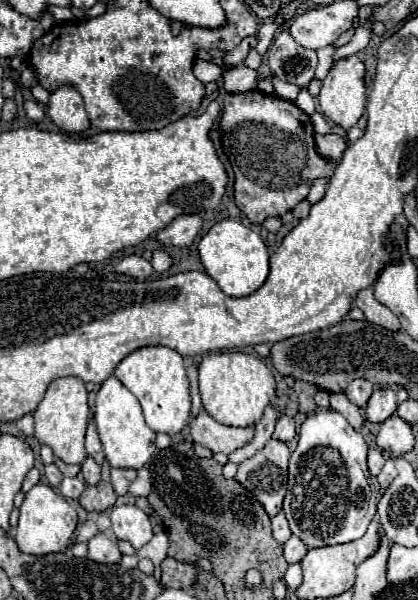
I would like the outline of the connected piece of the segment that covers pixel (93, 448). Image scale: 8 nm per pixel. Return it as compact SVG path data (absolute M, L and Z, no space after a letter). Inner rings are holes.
M89 423L89 427L87 427L85 447L87 447L87 455L91 455L99 465L105 463L105 455L103 455L103 447L101 447L101 441L99 441L99 435L97 435L97 429L95 429L95 423Z

